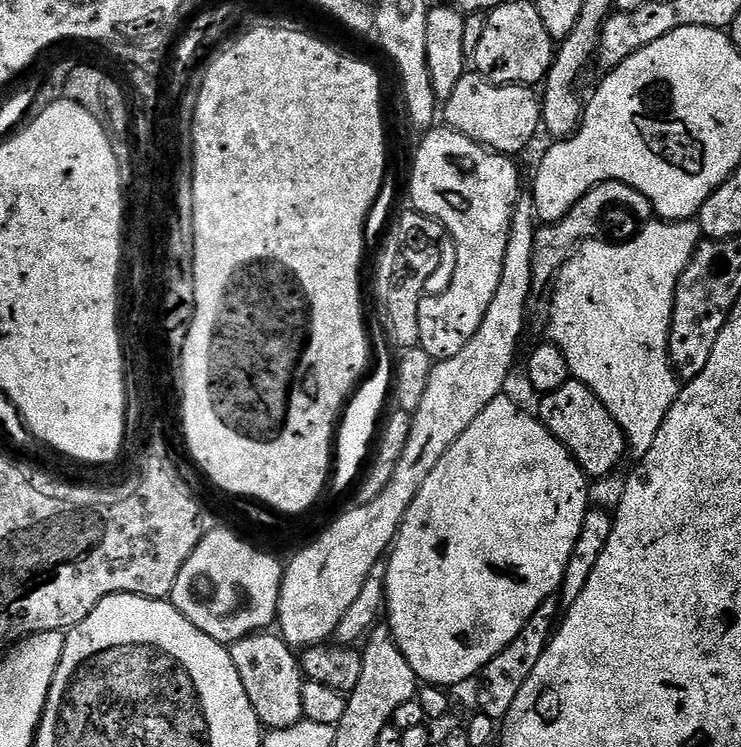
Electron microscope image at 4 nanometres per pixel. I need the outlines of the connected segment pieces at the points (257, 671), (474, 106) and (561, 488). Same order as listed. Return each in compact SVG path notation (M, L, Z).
M257 634L247 636L231 645L234 670L246 686L246 698L254 706L261 725L265 729L289 728L304 719L302 710L302 686L305 675L301 669L297 653L288 647L284 637L279 634Z
M466 74L462 78L462 82L458 82L458 86L454 86L454 94L450 94L450 98L443 101L442 104L442 120L447 127L454 129L458 134L462 134L466 138L470 138L475 144L481 144L483 148L488 149L489 152L499 152L501 156L511 156L513 158L519 157L519 152L524 152L532 144L532 139L536 135L541 135L542 121L540 118L540 105L542 103L541 97L538 95L537 89L532 86L525 86L523 84L495 84L490 82L485 76L479 74Z
M508 394L496 396L494 402L490 402L490 406L486 406L486 410L482 410L482 414L478 414L478 418L474 418L474 422L466 426L466 430L462 430L458 442L454 442L454 446L450 446L450 450L442 454L438 466L430 470L430 478L422 482L422 490L418 490L414 502L410 502L386 560L386 624L392 629L392 636L402 650L406 662L410 662L417 681L428 686L451 686L479 676L490 658L494 658L494 654L506 650L506 646L510 646L510 642L518 638L522 626L526 626L526 622L530 622L530 618L535 616L538 606L542 606L546 598L559 593L566 566L574 554L574 542L578 542L578 534L582 534L582 522L590 507L589 483L589 477L585 476L576 459L566 450L566 446L562 446L562 442L558 442L558 438L554 438L554 434L550 434L548 427L533 413L531 416L530 413L523 412Z

